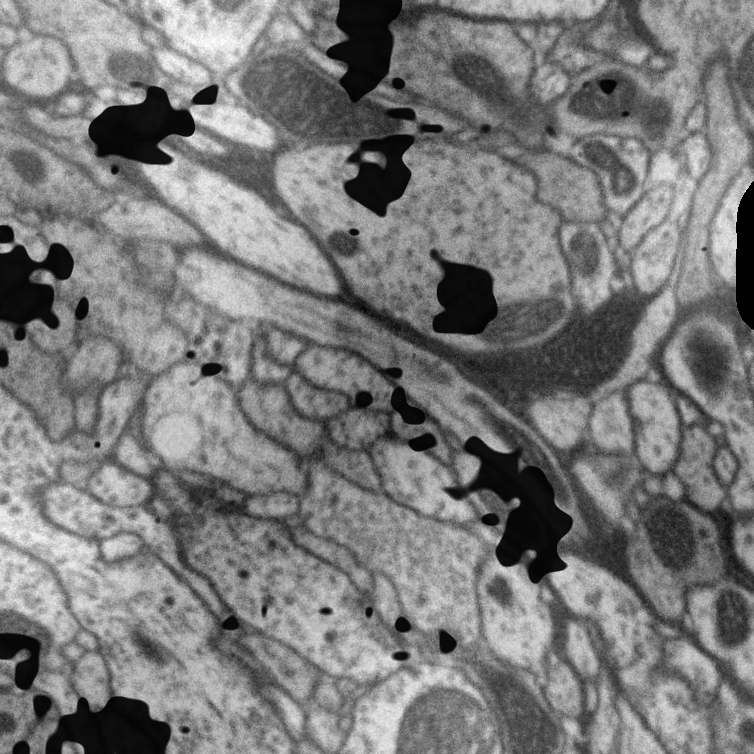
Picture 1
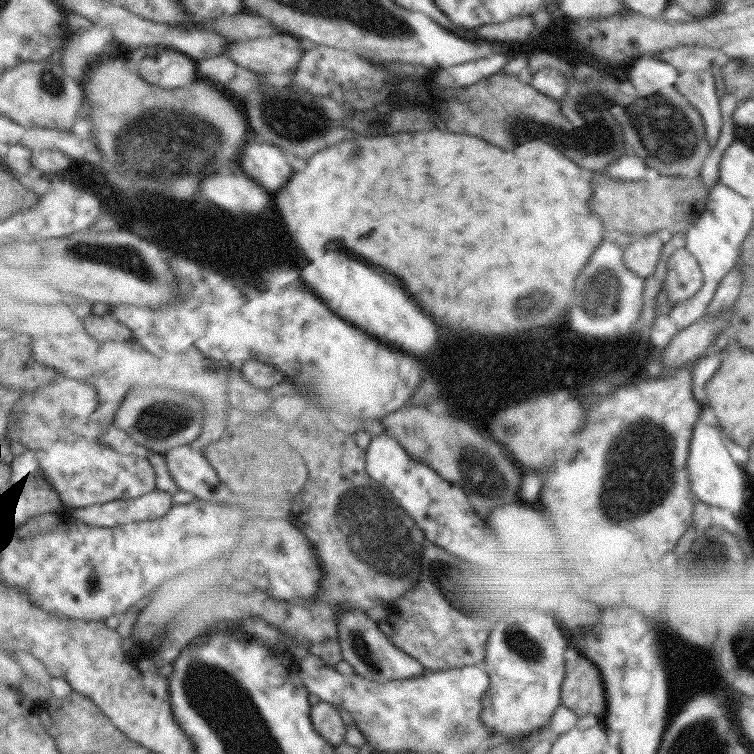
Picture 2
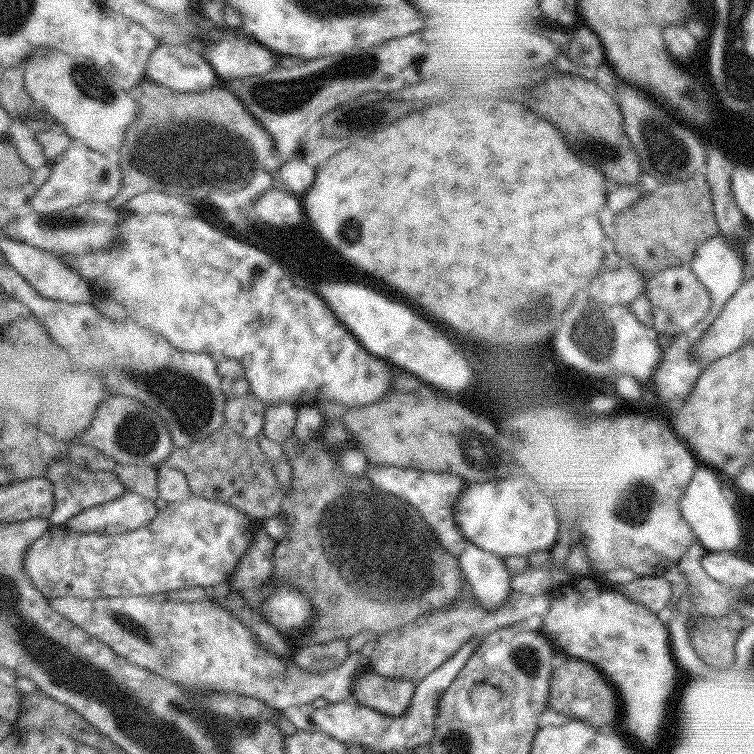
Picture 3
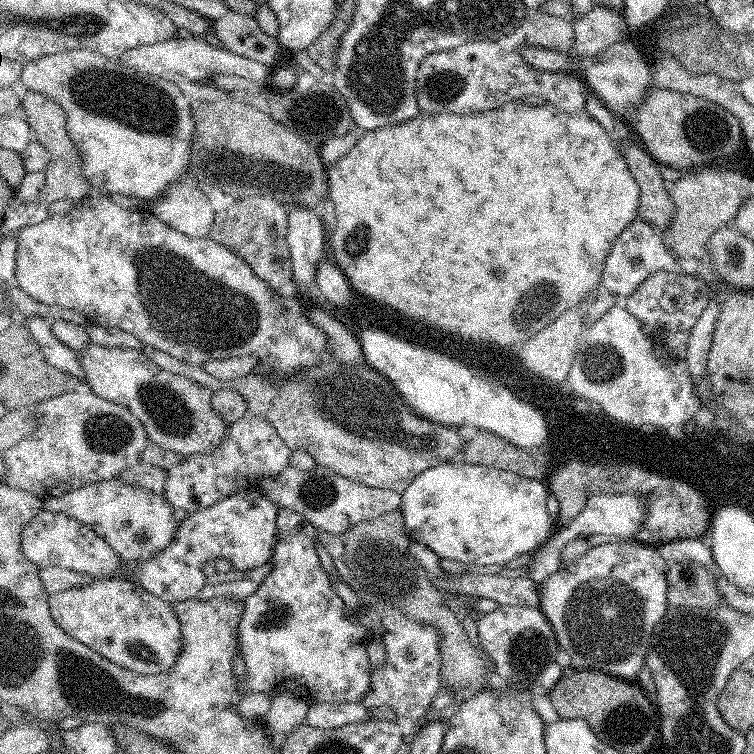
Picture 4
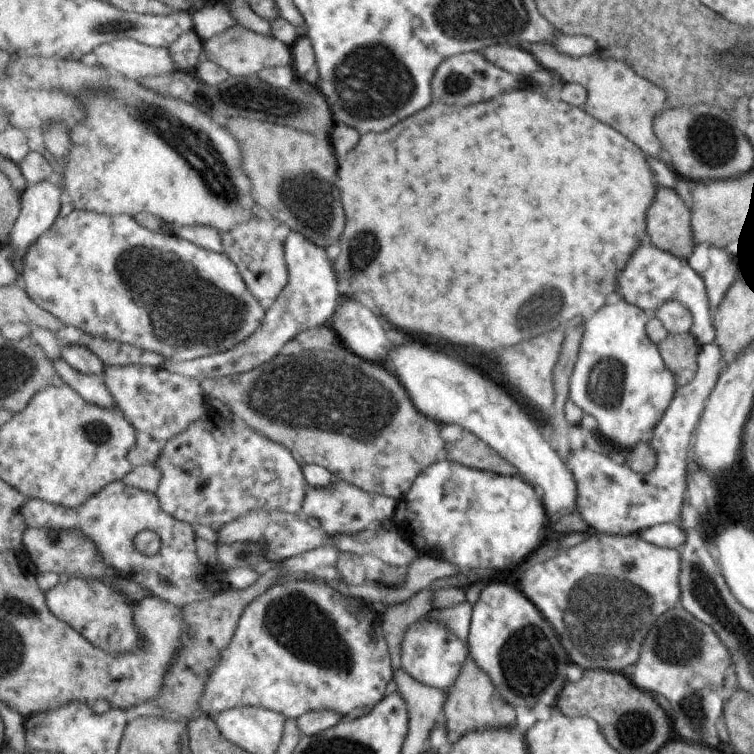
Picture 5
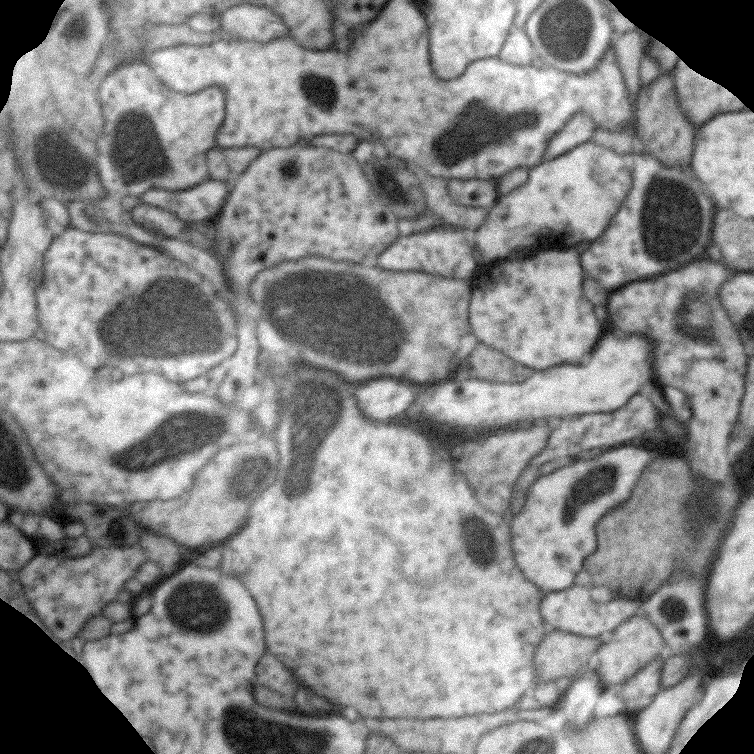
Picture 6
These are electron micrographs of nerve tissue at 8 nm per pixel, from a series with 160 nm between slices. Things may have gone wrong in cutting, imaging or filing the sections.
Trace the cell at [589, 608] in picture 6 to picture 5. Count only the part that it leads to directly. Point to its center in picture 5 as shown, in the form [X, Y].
[653, 276]

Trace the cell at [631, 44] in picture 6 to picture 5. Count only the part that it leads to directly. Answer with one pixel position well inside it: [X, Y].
[427, 705]

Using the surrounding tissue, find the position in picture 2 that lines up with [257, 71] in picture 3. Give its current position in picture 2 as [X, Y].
[239, 58]

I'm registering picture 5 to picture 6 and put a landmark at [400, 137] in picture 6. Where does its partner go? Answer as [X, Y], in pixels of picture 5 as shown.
[260, 588]

